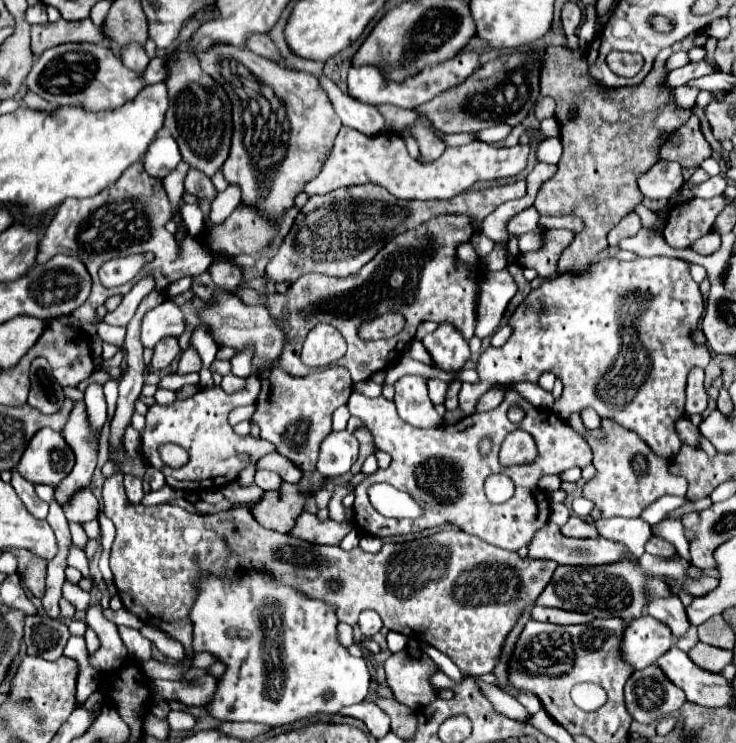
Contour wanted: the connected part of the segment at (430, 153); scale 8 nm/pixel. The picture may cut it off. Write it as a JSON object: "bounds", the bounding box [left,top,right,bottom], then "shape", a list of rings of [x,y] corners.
{"bounds":[410,124,444,160],"shape":[[[416,124],[410,126],[410,134],[416,138],[420,152],[428,158],[428,160],[436,160],[438,156],[442,156],[444,152],[444,142],[432,132],[432,128],[428,124]]]}

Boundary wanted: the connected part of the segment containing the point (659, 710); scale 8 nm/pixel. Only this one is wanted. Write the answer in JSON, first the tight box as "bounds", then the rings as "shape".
{"bounds":[624,664,686,724],"shape":[[[652,664],[644,670],[636,670],[628,678],[624,698],[626,708],[636,722],[652,724],[676,712],[684,704],[686,696],[662,674],[656,664]]]}

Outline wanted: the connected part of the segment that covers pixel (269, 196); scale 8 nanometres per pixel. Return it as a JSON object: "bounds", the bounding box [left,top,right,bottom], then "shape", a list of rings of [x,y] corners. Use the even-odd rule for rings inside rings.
{"bounds":[198,46,342,218],"shape":[[[216,46],[216,50],[200,54],[198,60],[202,70],[224,86],[232,104],[234,134],[228,160],[222,166],[224,178],[242,188],[242,202],[258,206],[272,218],[284,216],[302,186],[320,172],[322,160],[334,146],[334,138],[342,128],[340,118],[332,110],[332,102],[328,102],[328,94],[324,94],[324,88],[312,74],[286,70],[248,48],[240,50],[238,46]]]}

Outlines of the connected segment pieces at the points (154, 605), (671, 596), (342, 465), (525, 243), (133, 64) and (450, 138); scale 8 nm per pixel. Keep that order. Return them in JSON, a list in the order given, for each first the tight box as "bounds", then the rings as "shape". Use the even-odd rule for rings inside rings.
[{"bounds":[102,472,556,680],"shape":[[[120,472],[112,474],[110,478],[106,478],[104,482],[104,488],[102,488],[102,504],[104,504],[104,512],[106,516],[114,522],[116,526],[116,538],[114,538],[114,544],[112,544],[112,552],[110,552],[110,568],[114,572],[114,584],[116,584],[116,590],[118,590],[118,596],[122,598],[122,604],[126,606],[126,610],[130,610],[134,616],[138,616],[144,624],[150,624],[150,626],[156,626],[160,628],[162,632],[166,632],[168,636],[176,638],[184,650],[186,650],[186,658],[180,660],[180,662],[158,662],[158,660],[152,660],[152,662],[144,662],[140,664],[142,670],[146,670],[146,676],[156,680],[156,678],[162,678],[162,680],[182,680],[184,674],[192,668],[192,660],[194,660],[194,650],[192,650],[192,622],[188,618],[190,610],[192,610],[192,600],[196,600],[196,580],[198,580],[198,574],[216,574],[220,578],[234,578],[236,574],[240,574],[242,570],[264,570],[264,572],[270,572],[272,578],[276,578],[276,582],[280,582],[282,586],[292,586],[296,590],[300,590],[302,594],[308,594],[310,598],[322,598],[322,602],[328,602],[330,606],[336,608],[336,616],[340,622],[346,622],[350,626],[354,626],[358,622],[358,614],[362,610],[374,610],[380,614],[384,626],[388,630],[394,630],[394,632],[400,632],[408,638],[414,638],[416,642],[428,642],[432,646],[436,646],[440,652],[444,652],[458,668],[462,674],[466,676],[482,676],[482,674],[488,674],[492,672],[496,660],[498,660],[498,654],[500,654],[500,648],[502,648],[502,642],[506,638],[506,634],[512,630],[512,626],[516,624],[516,618],[518,614],[522,612],[524,606],[530,606],[536,602],[538,594],[546,588],[546,584],[550,582],[554,570],[556,570],[556,562],[552,560],[530,560],[530,558],[520,558],[516,552],[508,552],[504,548],[498,548],[498,546],[492,546],[472,534],[464,534],[462,530],[442,530],[434,536],[428,536],[428,538],[420,538],[420,540],[412,540],[412,542],[404,542],[404,544],[386,544],[378,554],[368,554],[368,552],[360,552],[360,548],[354,548],[350,552],[346,550],[340,550],[338,546],[316,546],[316,544],[310,544],[310,542],[304,542],[300,538],[294,538],[294,536],[288,536],[288,534],[280,534],[276,530],[268,530],[268,528],[262,528],[254,516],[246,510],[246,508],[234,508],[234,510],[226,510],[226,512],[218,512],[218,514],[196,514],[196,512],[188,512],[180,506],[174,506],[174,504],[160,504],[160,506],[134,506],[134,504],[128,504],[126,500],[126,494],[124,494],[124,488],[122,488],[122,480],[120,480]]]},{"bounds":[644,576,690,638],"shape":[[[648,576],[644,590],[648,594],[646,612],[652,618],[670,626],[670,630],[676,638],[684,636],[686,630],[690,628],[690,624],[688,624],[688,618],[686,618],[686,612],[684,612],[680,598],[670,590],[670,586],[664,584],[660,578]]]},{"bounds":[318,432,358,478],"shape":[[[330,432],[320,446],[318,472],[324,478],[334,478],[350,472],[352,464],[358,458],[358,450],[358,440],[350,432]]]},{"bounds":[518,228,542,252],"shape":[[[540,228],[534,230],[534,232],[528,232],[528,234],[520,236],[520,240],[518,240],[518,244],[520,244],[520,252],[536,250],[536,248],[540,248],[540,246],[538,246],[540,242],[542,242],[542,240],[540,240]]]},{"bounds":[122,44,150,74],"shape":[[[130,44],[126,48],[122,48],[122,62],[124,66],[128,66],[130,70],[140,70],[140,74],[144,74],[150,58],[146,56],[144,48],[138,44]]]},{"bounds":[434,128,478,146],"shape":[[[434,128],[434,132],[446,142],[446,146],[460,146],[460,144],[468,144],[468,142],[472,142],[472,140],[478,140],[476,138],[476,134],[440,134],[436,128]]]}]

